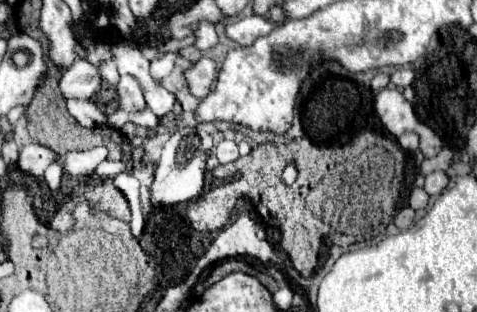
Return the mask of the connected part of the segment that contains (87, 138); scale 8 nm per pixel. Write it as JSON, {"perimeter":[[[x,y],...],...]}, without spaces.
{"perimeter":[[[49,64],[49,75],[45,79],[45,85],[35,93],[33,101],[27,107],[27,119],[29,119],[29,135],[33,137],[33,141],[43,141],[47,147],[51,147],[53,151],[89,151],[97,141],[95,141],[95,133],[91,129],[81,127],[67,111],[65,107],[65,99],[61,95],[59,89],[59,79],[61,79],[63,71],[54,64]]]}

